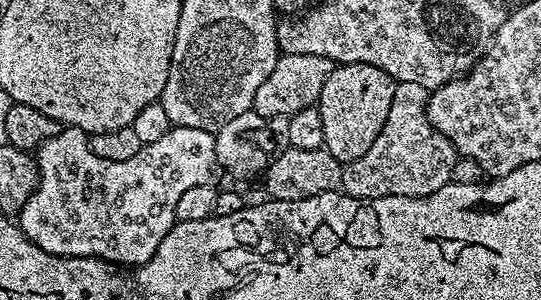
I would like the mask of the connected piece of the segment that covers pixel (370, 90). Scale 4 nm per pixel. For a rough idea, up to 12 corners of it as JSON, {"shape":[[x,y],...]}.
{"shape":[[379,66],[333,67],[315,107],[341,165],[363,158],[397,81]]}

